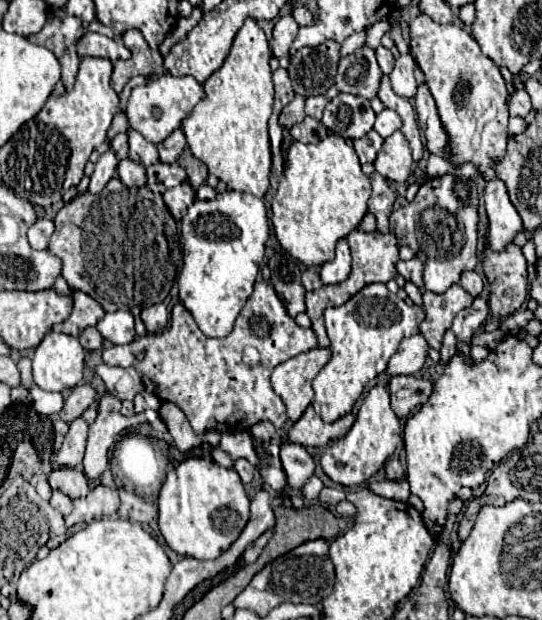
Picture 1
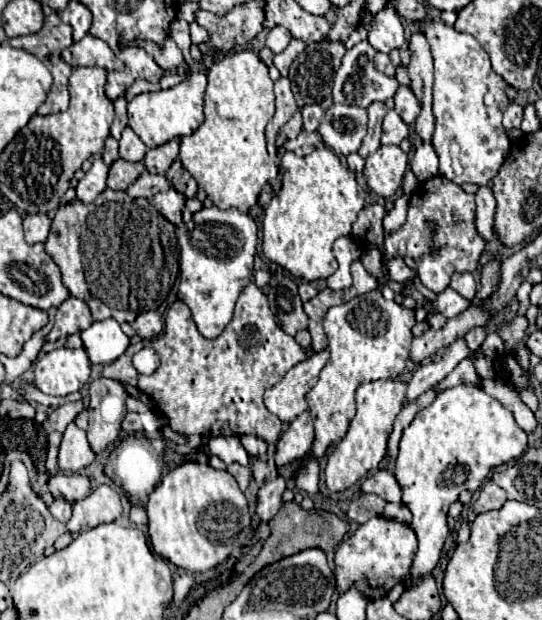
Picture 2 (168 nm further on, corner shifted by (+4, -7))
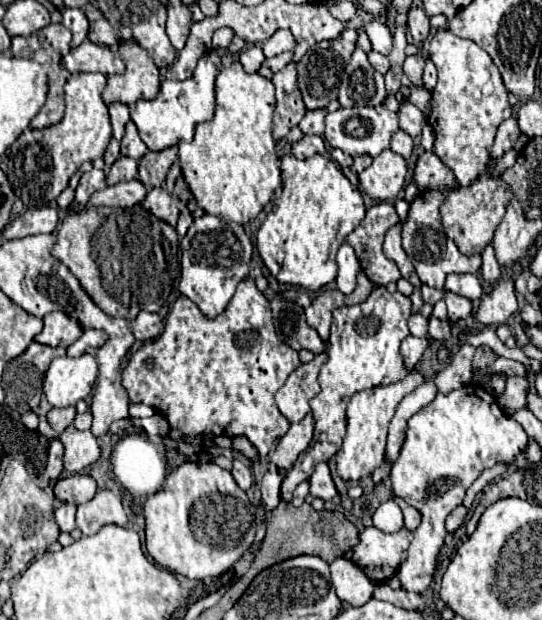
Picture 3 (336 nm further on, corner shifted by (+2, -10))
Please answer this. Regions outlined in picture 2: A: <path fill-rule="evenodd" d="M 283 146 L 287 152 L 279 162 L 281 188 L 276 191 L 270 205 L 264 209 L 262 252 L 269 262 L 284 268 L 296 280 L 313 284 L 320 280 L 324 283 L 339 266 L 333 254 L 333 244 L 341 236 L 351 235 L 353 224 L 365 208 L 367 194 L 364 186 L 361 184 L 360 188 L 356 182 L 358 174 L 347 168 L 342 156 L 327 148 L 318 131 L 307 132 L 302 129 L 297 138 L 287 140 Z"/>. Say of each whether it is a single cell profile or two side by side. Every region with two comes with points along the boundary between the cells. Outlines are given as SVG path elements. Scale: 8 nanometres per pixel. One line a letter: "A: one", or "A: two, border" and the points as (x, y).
A: two, border (323, 144), (305, 155), (297, 155), (293, 151), (287, 151)

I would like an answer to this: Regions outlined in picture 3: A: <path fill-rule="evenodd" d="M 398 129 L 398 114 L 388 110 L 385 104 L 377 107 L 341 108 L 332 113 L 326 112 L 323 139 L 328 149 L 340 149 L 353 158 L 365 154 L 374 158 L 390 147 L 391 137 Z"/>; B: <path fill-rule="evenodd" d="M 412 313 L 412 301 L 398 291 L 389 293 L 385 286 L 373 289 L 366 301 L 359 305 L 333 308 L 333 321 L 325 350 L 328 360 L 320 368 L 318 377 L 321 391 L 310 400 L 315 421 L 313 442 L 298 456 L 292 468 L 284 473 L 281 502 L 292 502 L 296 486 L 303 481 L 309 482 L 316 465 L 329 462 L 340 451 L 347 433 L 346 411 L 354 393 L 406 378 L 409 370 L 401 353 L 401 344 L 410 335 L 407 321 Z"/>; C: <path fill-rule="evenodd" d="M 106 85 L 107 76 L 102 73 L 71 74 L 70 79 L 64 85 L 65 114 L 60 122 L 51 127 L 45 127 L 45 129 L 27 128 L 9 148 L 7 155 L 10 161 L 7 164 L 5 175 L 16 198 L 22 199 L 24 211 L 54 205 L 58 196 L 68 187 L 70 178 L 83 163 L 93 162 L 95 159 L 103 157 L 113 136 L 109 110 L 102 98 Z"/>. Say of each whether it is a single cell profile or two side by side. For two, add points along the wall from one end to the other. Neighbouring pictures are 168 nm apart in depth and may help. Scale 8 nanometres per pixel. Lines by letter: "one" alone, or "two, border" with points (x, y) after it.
A: one
B: one
C: one

